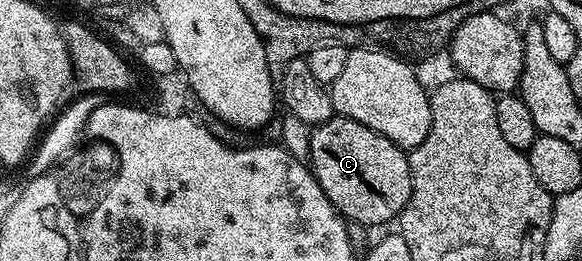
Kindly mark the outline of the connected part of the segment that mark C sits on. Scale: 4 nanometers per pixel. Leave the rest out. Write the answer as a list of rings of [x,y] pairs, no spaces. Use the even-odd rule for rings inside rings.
[[[333,115],[326,123],[315,126],[310,132],[310,151],[307,164],[322,187],[326,199],[336,208],[337,213],[349,222],[357,221],[360,225],[384,225],[387,221],[395,222],[406,207],[412,190],[408,153],[399,149],[386,135],[362,127],[354,119]]]

